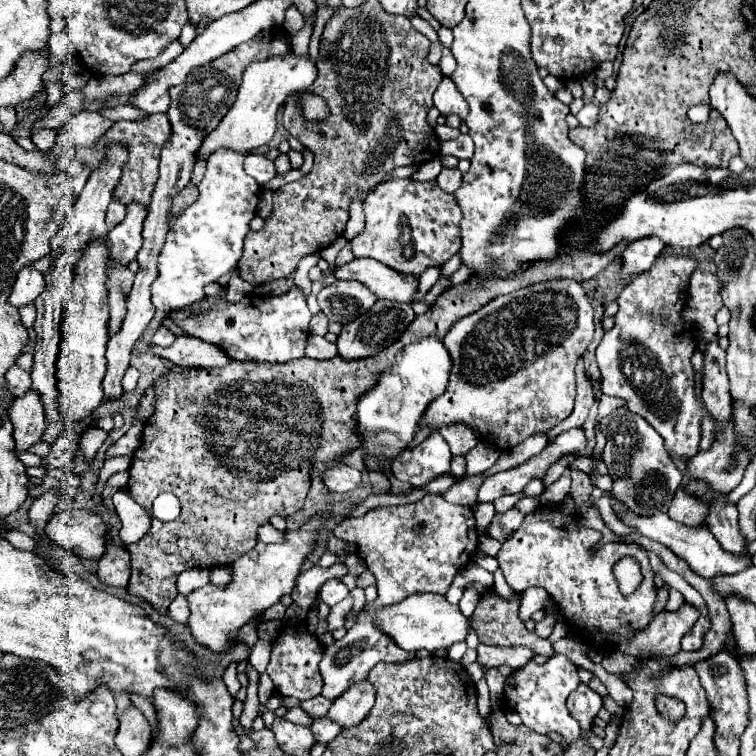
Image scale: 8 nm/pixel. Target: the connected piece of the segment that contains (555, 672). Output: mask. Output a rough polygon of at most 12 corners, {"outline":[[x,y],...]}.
{"outline":[[564,655],[530,661],[508,677],[502,705],[564,745],[582,733],[566,709],[578,687]]}

